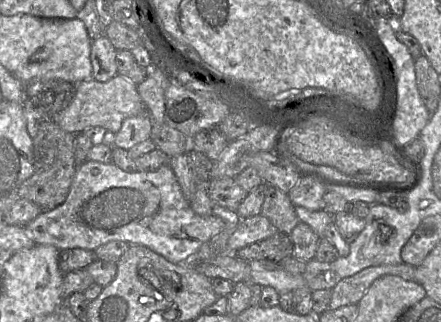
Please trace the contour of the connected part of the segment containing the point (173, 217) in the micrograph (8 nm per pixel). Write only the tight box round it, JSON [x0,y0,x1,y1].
[24,160,224,263]

